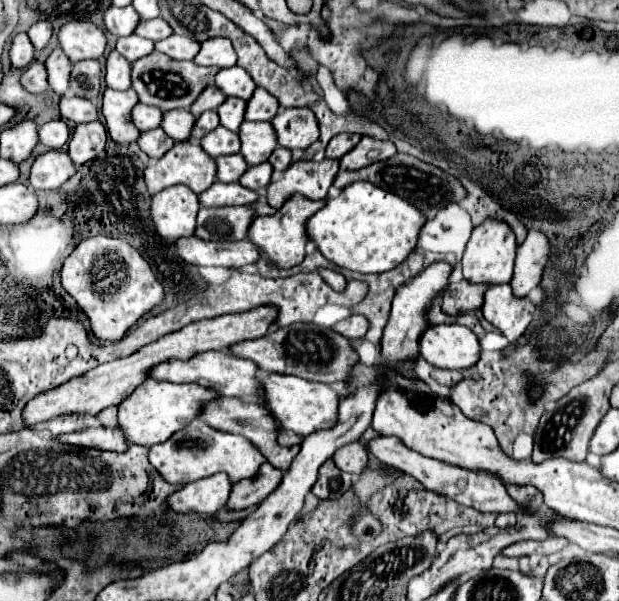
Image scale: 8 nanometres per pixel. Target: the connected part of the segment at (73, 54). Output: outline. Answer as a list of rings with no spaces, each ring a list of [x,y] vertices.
[[[71,20],[57,32],[59,46],[71,62],[85,58],[101,58],[105,52],[105,34],[89,20]]]

